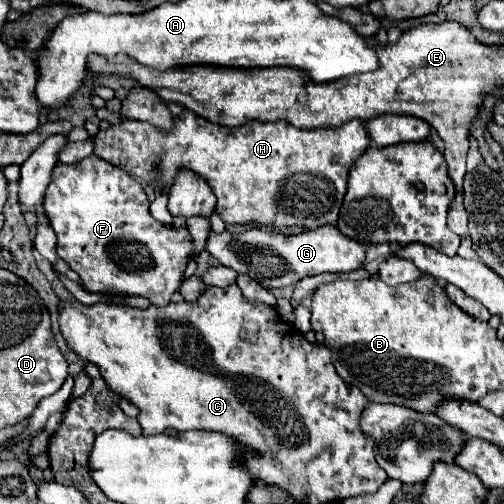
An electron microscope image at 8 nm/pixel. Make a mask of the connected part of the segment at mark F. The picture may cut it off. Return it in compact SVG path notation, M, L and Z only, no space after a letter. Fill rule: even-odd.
M89 156L79 164L57 164L45 196L45 214L57 234L57 254L81 276L83 288L89 292L143 296L153 306L169 304L173 292L185 280L185 268L193 254L193 238L187 226L175 228L157 222L149 212L149 198L143 186L103 158Z

